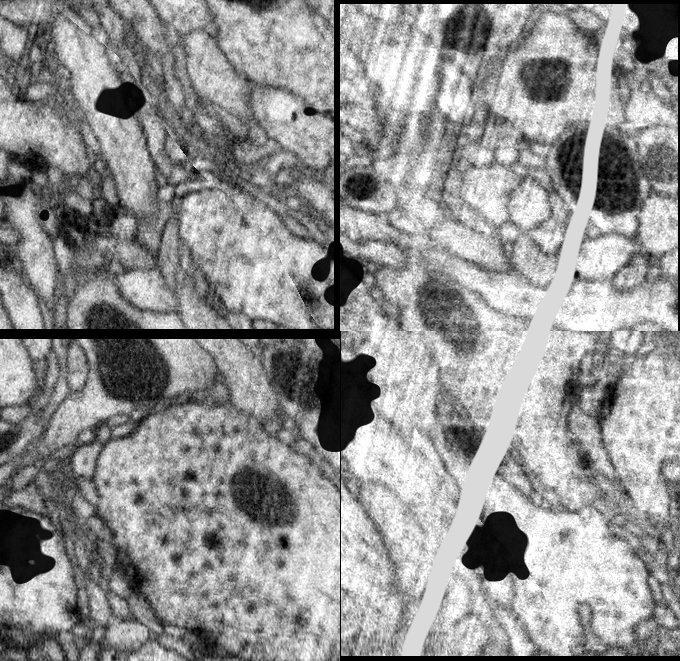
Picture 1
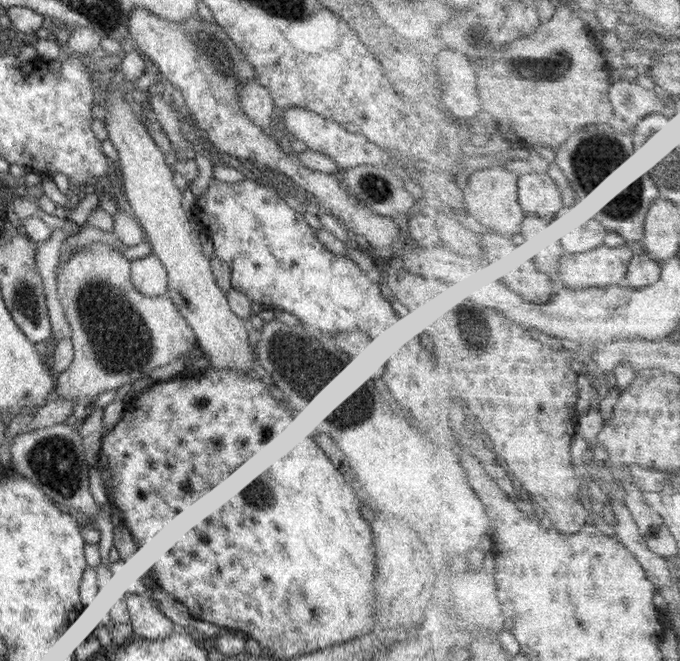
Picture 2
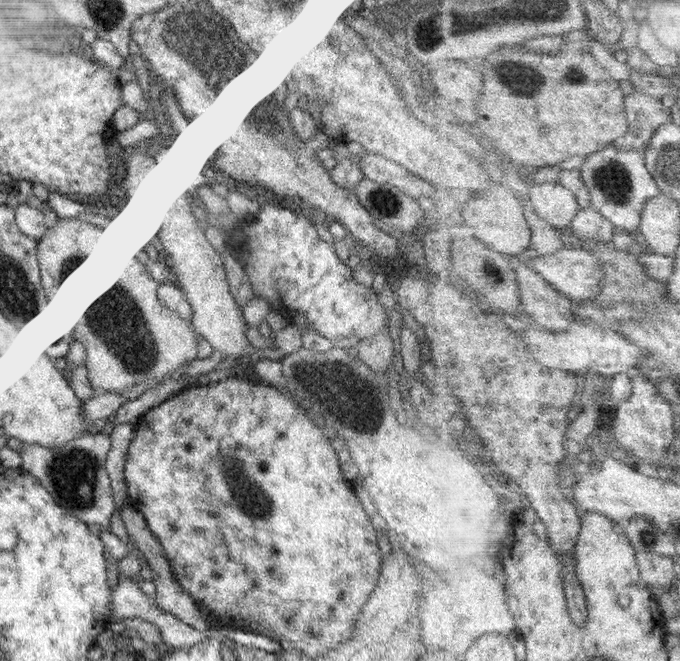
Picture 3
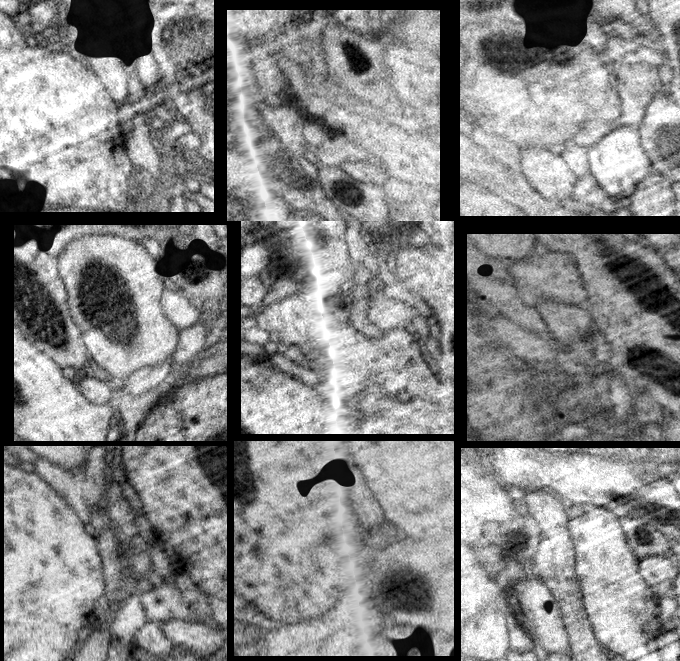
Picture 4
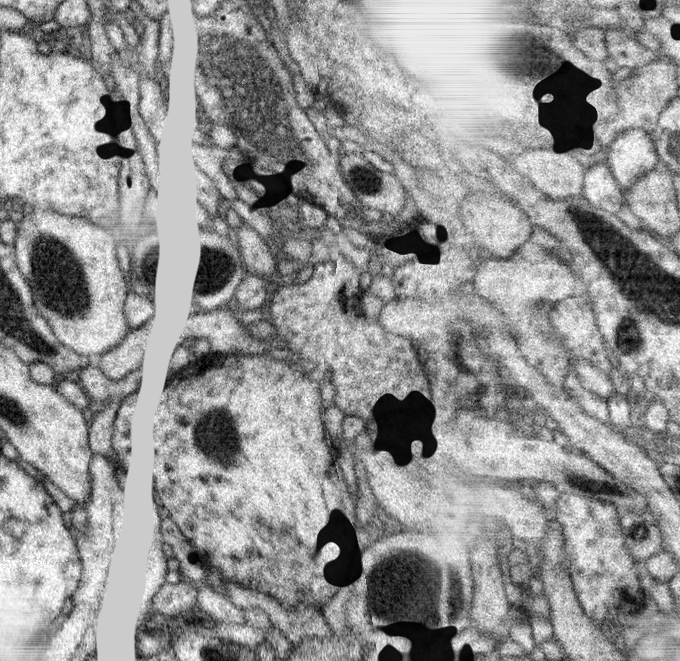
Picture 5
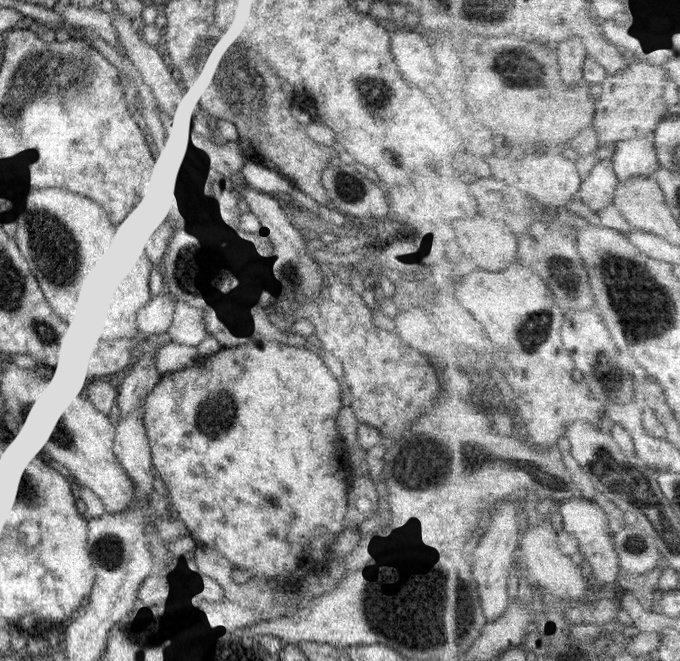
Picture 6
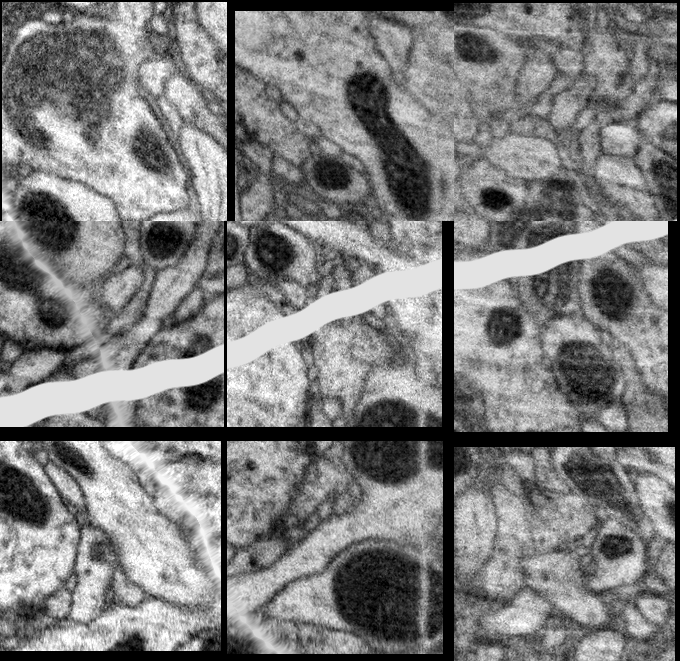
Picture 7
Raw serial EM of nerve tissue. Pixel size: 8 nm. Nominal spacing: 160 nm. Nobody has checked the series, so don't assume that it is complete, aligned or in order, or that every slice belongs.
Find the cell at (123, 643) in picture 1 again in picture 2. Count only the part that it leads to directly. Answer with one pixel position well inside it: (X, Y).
(146, 622)

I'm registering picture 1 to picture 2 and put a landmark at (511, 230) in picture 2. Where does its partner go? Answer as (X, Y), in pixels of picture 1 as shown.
(497, 227)

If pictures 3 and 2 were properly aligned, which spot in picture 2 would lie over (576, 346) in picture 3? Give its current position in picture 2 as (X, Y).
(573, 346)

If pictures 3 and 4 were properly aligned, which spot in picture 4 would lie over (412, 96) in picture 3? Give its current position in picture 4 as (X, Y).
(384, 87)

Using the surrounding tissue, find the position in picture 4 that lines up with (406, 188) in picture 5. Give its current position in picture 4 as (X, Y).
(376, 197)

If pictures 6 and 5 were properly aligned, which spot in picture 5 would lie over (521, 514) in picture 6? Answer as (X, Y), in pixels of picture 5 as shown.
(512, 499)

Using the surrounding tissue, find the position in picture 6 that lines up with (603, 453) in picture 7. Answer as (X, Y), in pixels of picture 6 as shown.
(622, 451)

